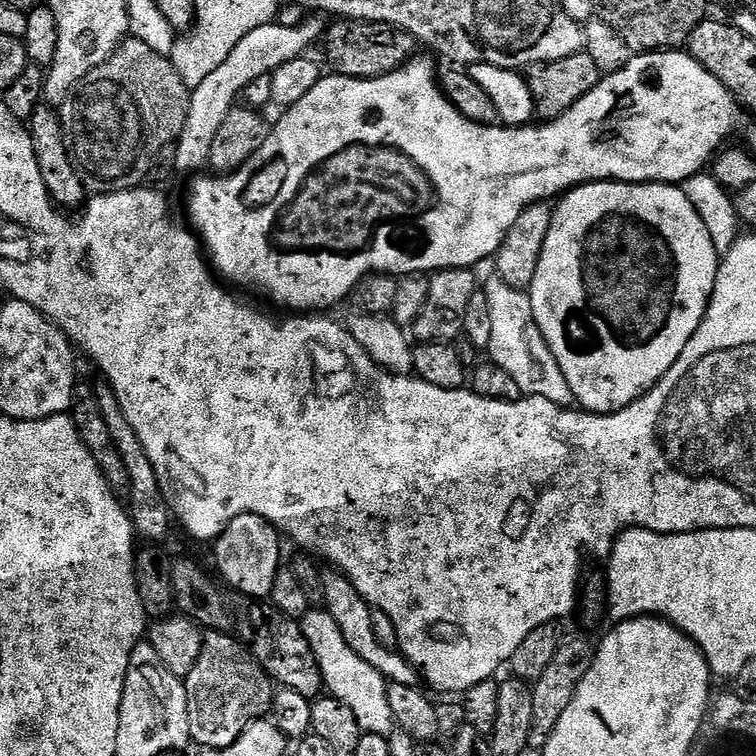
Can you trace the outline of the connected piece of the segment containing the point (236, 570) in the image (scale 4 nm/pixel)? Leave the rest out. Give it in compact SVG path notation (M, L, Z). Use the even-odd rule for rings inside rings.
M239 516L226 526L226 530L214 541L216 547L216 568L219 579L225 585L237 588L244 596L252 598L271 597L275 590L275 580L282 569L280 563L280 540L277 529L261 516Z

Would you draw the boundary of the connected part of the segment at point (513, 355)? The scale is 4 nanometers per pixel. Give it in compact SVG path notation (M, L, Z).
M494 278L488 284L486 297L493 322L493 340L490 347L491 363L502 366L518 382L521 393L546 398L559 408L572 408L576 395L566 382L566 374L558 366L538 322L534 318L532 297L527 291L515 288L501 278Z

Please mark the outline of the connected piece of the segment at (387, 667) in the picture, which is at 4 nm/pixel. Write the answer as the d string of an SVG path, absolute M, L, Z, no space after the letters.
M328 570L322 580L325 609L338 622L339 629L347 645L368 665L374 666L384 678L391 683L417 687L420 682L419 671L410 660L399 651L389 649L382 645L376 636L372 622L373 608L368 605L359 594L357 588L348 580L348 577L336 570Z

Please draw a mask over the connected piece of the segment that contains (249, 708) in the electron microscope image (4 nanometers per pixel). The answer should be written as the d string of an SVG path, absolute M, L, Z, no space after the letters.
M212 634L204 641L204 650L200 655L200 661L198 666L194 666L194 670L190 670L190 674L186 677L186 683L188 685L188 694L190 697L190 707L192 710L192 739L198 745L201 744L204 750L209 748L225 748L230 746L235 740L245 732L250 725L255 724L257 720L267 717L269 713L273 711L274 701L274 680L265 672L262 665L258 663L256 657L252 655L252 649L243 642L238 642L235 635L232 636L216 636L220 634Z

